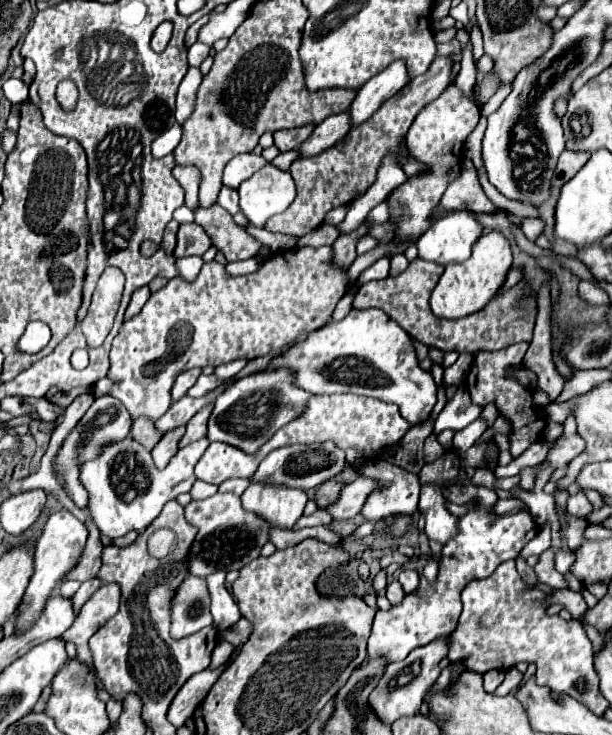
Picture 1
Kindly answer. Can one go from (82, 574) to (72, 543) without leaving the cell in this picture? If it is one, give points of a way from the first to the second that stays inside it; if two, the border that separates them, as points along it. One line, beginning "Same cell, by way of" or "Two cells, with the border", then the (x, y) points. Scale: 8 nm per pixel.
Two cells, with the border (64, 580), (64, 576), (78, 563), (80, 556), (82, 556), (83, 547), (85, 547), (87, 539), (89, 538), (89, 530), (85, 524)

